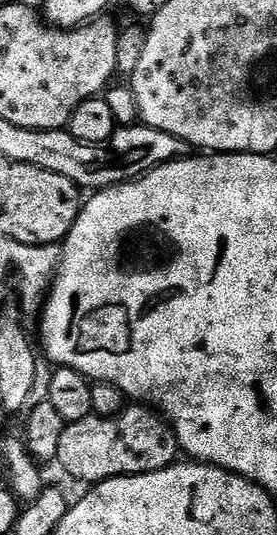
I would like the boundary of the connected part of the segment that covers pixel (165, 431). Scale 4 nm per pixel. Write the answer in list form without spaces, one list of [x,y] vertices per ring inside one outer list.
[[[132,403],[121,411],[117,417],[97,417],[95,415],[65,424],[62,440],[58,442],[58,455],[55,464],[61,465],[76,481],[99,483],[111,477],[136,477],[140,473],[153,473],[166,469],[178,457],[176,433],[171,424],[161,414],[140,403]]]

